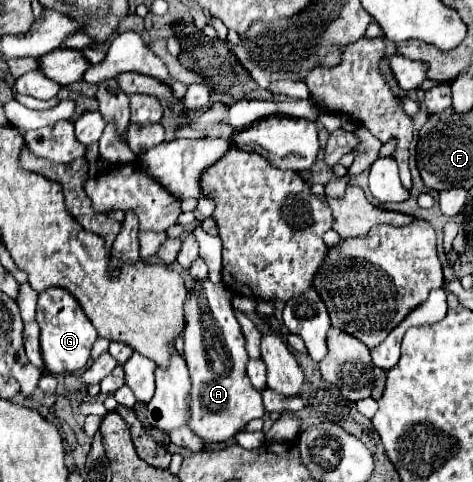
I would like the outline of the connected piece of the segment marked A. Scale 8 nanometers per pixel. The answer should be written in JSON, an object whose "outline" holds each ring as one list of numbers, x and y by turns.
{"outline":[[206,277,204,281,196,281,186,301,182,341,184,361,192,379,188,427,206,443,228,441,252,419,260,419,266,413,260,391,246,375,248,353,244,349,244,335,236,321,232,299,234,293,222,281,212,283]]}

